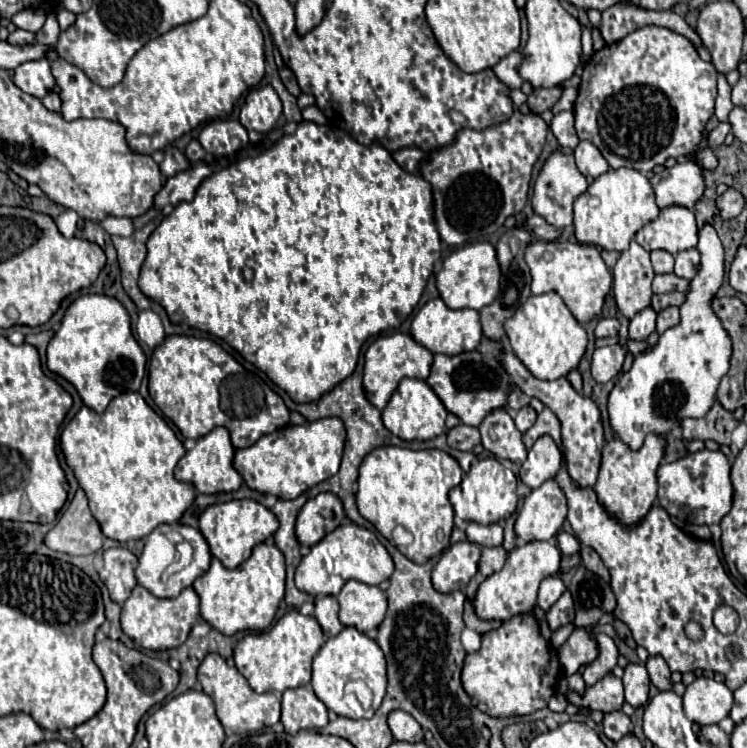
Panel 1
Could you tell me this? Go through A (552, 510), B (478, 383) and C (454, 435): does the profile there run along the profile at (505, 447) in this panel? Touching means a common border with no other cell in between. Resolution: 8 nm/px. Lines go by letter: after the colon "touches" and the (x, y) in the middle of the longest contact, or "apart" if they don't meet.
A: apart
B: touches (489, 413)
C: touches (480, 434)

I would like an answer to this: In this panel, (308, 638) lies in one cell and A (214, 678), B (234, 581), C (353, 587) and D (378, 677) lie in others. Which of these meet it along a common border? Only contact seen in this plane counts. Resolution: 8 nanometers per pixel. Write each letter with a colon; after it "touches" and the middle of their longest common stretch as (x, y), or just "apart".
A: touches (249, 683)
B: touches (266, 628)
C: apart
D: touches (313, 659)

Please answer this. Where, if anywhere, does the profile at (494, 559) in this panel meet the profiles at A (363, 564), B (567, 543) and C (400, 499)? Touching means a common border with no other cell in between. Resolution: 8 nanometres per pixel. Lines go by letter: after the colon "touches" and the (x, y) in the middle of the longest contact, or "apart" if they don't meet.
A: apart
B: apart
C: apart

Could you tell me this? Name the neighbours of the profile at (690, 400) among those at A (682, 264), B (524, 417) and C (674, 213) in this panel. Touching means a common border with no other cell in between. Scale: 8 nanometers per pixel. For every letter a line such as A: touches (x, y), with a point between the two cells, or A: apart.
A: touches (698, 262)
B: apart
C: touches (697, 239)

